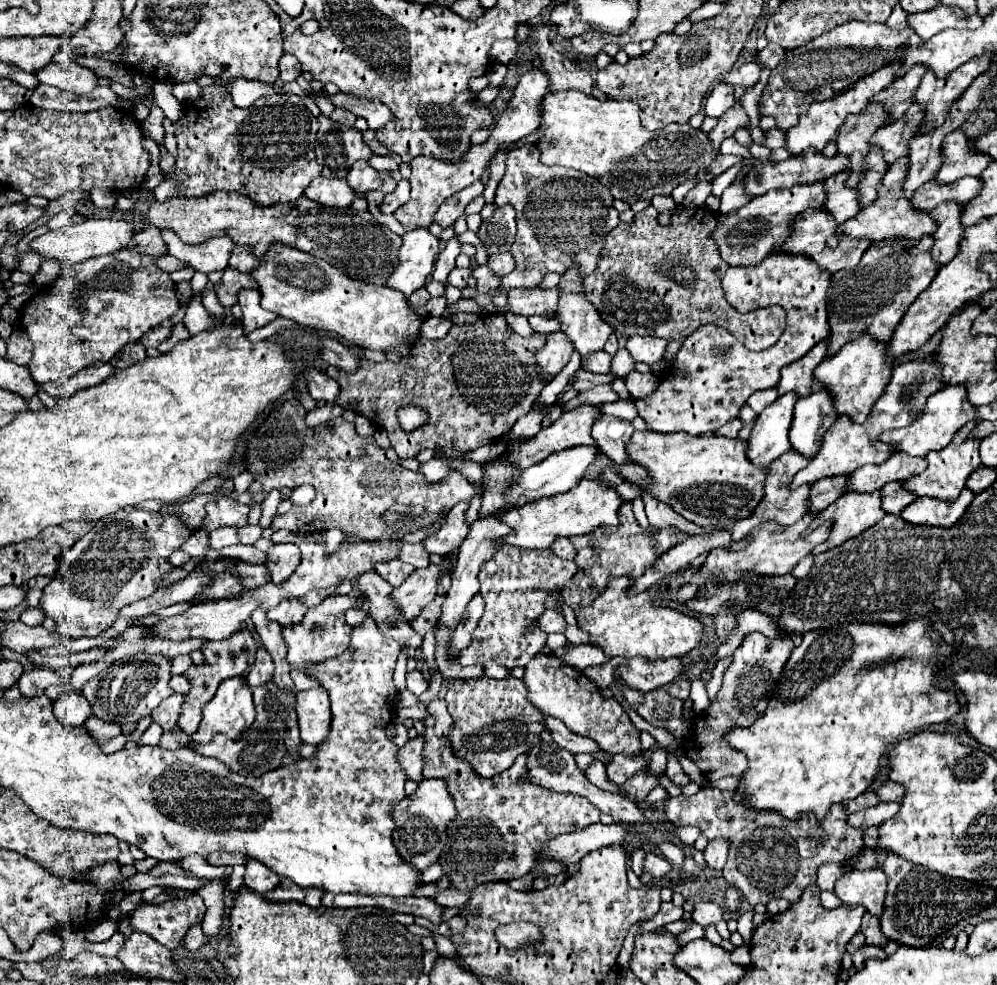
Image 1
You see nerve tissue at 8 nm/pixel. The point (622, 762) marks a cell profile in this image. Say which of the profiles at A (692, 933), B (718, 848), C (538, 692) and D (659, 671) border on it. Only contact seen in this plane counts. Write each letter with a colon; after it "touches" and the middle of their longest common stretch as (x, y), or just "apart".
A: apart
B: apart
C: touches (627, 755)
D: apart

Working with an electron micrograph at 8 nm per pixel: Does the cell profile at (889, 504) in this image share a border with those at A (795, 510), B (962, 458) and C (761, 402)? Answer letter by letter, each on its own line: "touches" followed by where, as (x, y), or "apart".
A: apart
B: touches (908, 489)
C: apart

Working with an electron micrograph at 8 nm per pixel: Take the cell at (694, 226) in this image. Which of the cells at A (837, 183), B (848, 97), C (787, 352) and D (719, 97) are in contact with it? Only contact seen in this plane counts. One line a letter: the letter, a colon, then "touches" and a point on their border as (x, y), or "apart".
A: apart
B: apart
C: touches (741, 312)
D: apart

